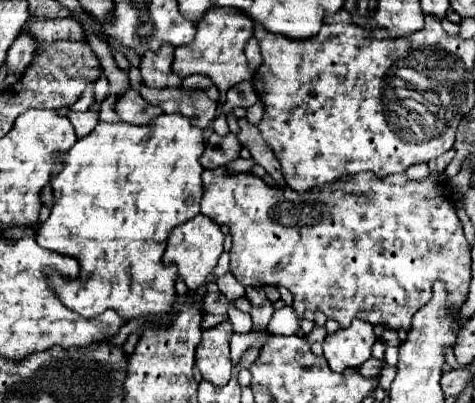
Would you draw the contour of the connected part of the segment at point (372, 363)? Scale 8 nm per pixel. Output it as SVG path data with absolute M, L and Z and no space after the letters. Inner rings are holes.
M369 358L357 372L363 376L363 378L373 378L373 376L377 376L377 372L383 368L383 364L381 362L377 362L375 358Z

